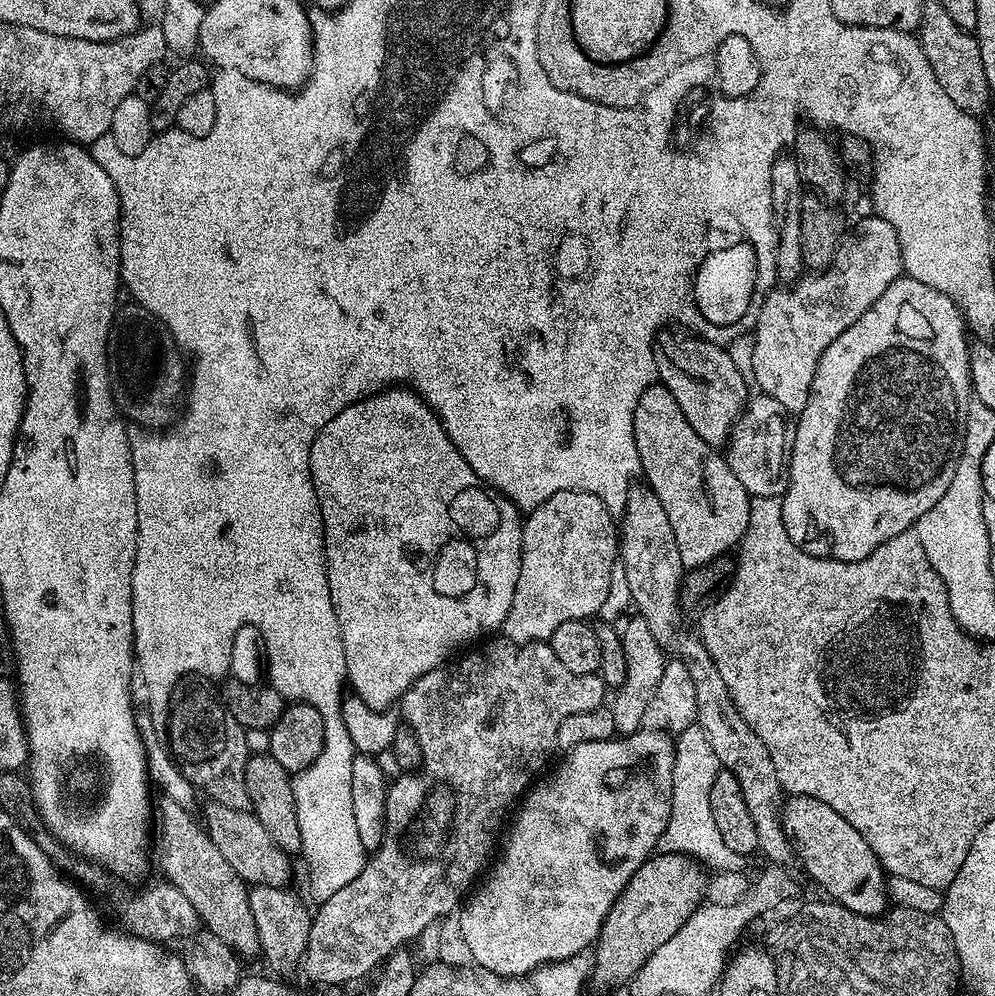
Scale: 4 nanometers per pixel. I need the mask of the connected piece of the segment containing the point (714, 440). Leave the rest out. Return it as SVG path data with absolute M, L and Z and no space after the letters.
M672 330L656 333L652 350L659 383L674 394L674 402L678 402L682 414L686 414L686 422L694 426L694 434L698 434L702 442L713 446L727 445L728 435L750 399L749 384L738 374L727 347L711 344L701 336L675 336L668 331Z

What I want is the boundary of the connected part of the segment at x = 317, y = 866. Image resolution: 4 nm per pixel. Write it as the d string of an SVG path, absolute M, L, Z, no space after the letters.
M322 746L322 754L318 754L316 759L316 768L324 768L324 772L340 768L340 776L308 776L308 796L294 795L298 831L302 834L299 855L304 856L308 863L308 892L316 902L334 898L342 886L350 886L350 882L354 882L364 869L366 859L366 849L362 846L362 838L358 838L354 823L354 802L350 802L348 772L344 769L344 759L348 756L340 756L340 751L339 746Z

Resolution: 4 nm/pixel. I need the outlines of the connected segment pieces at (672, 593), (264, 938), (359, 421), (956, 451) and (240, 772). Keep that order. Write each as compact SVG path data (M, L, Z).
M644 482L633 483L628 489L622 523L618 528L618 567L626 574L626 586L630 586L631 607L636 608L635 611L644 619L646 626L650 626L654 642L658 642L658 646L664 649L669 657L681 660L686 670L690 670L690 679L694 682L696 723L699 724L702 734L706 734L710 741L710 747L720 760L721 769L734 774L734 778L738 778L738 786L742 786L746 810L750 810L750 818L754 818L754 830L758 830L759 851L764 852L765 861L773 865L787 865L787 860L791 861L794 853L788 835L784 833L782 789L778 782L776 767L770 758L770 750L766 750L762 738L754 734L746 718L742 718L738 706L734 706L730 690L726 690L726 681L722 674L718 674L718 666L714 666L714 658L710 658L703 640L695 631L687 632L684 629L685 621L680 610L680 579L684 577L686 569L682 562L682 554L678 554L678 542L674 542L674 529L670 527L670 518L666 518L666 510L662 510L662 502L658 502L658 498Z
M257 884L249 887L248 901L250 902L250 914L254 914L254 926L258 926L258 938L263 959L268 959L268 964L276 972L288 972L292 967L299 965L304 958L304 951L310 938L313 913L291 892L291 887L275 888L266 884Z
M393 386L393 387L390 387L390 388L386 388L386 389L384 389L384 391L383 391L383 392L376 392L376 393L374 393L374 394L373 394L373 395L372 395L372 396L366 396L366 397L364 397L364 399L363 399L363 400L359 400L359 401L358 401L358 402L354 402L354 403L353 403L353 404L347 404L347 406L345 406L345 407L344 407L344 409L342 409L342 411L340 411L340 413L338 413L338 415L336 415L336 416L335 416L335 417L334 417L334 418L330 418L330 422L326 422L326 426L322 426L322 430L321 430L321 431L320 431L320 433L318 433L318 434L317 434L317 435L316 435L316 437L315 437L315 438L314 438L314 442L313 442L313 443L312 443L312 449L311 449L311 450L309 450L309 452L308 452L308 474L309 474L309 477L310 477L310 486L311 486L311 487L312 487L312 489L313 489L313 490L315 490L315 491L316 491L316 497L317 497L317 498L318 498L318 506L319 506L319 507L320 507L320 521L321 521L321 522L322 522L322 523L323 523L323 524L324 524L324 565L325 565L325 566L326 566L326 570L327 570L327 571L328 571L328 585L329 585L329 586L330 586L330 602L331 602L331 603L332 603L332 605L333 605L333 606L334 606L334 614L335 614L335 615L336 615L336 617L337 617L337 618L338 618L338 626L339 626L339 627L340 627L340 633L341 633L341 634L342 634L342 646L343 646L343 647L344 647L344 657L345 657L345 658L346 658L346 680L347 680L347 683L348 683L348 684L349 684L349 685L350 685L350 688L351 688L351 684L352 684L352 689L351 689L351 691L352 691L352 692L353 692L353 693L354 693L354 695L356 695L356 697L357 697L357 698L358 698L358 699L361 699L361 700L362 700L362 702L364 702L364 703L365 703L365 704L366 704L366 706L368 706L368 707L369 707L369 708L372 708L372 709L373 709L373 710L374 710L374 711L382 711L382 710L384 710L384 709L391 709L391 708L392 708L392 707L393 707L393 705L395 705L395 704L396 704L396 703L397 703L397 701L399 701L399 699L400 699L400 697L401 697L401 696L403 696L403 695L404 695L404 691L405 691L405 690L407 690L407 688L409 688L409 686L410 686L410 685L412 685L412 684L413 684L413 682L414 682L414 681L416 681L416 680L417 680L417 679L418 679L418 678L422 678L422 677L423 677L423 676L425 676L425 675L426 675L426 673L427 673L427 672L429 672L429 671L430 671L430 670L434 670L434 669L435 669L435 668L438 668L438 667L441 667L441 666L443 666L443 665L445 665L445 664L447 664L447 663L449 663L449 661L451 661L451 660L452 660L452 659L453 659L453 657L455 657L455 656L456 656L456 655L457 655L457 653L459 653L459 652L460 652L460 651L461 651L461 649L463 649L463 648L464 648L464 647L465 647L465 646L468 646L468 645L471 645L471 644L472 644L472 643L473 643L473 642L476 642L476 641L479 641L479 640L480 640L480 639L481 639L481 638L484 638L484 637L480 637L480 638L479 638L479 636L484 636L484 635L486 635L486 634L487 634L487 632L492 632L492 631L494 631L494 630L495 630L495 628L496 628L496 631L497 631L497 630L500 630L500 629L503 629L503 627L504 627L504 619L505 619L505 618L506 618L506 614L510 614L510 602L514 602L514 586L518 586L518 570L519 570L519 569L520 569L520 543L521 543L521 542L522 542L522 534L521 534L521 533L520 533L520 529L521 529L521 527L522 527L522 516L521 516L521 513L520 513L520 512L519 512L519 511L518 511L518 509L517 509L517 507L516 507L516 505L515 505L515 504L512 504L512 503L510 503L510 502L509 502L509 500L508 500L508 499L506 499L506 498L505 498L505 496L504 496L504 495L502 495L502 494L501 494L501 492L497 492L497 491L496 491L496 489L494 489L494 488L490 488L490 487L488 487L488 485L487 485L487 484L485 484L485 483L484 483L484 481L483 481L483 480L480 480L480 479L479 479L479 478L478 478L478 474L474 474L474 470L470 470L470 466L469 466L469 465L468 465L468 463L467 463L467 462L466 462L466 458L462 458L462 454L461 454L461 453L460 453L460 452L459 452L459 450L457 450L457 449L456 449L456 447L455 447L455 446L454 446L454 442L453 442L453 441L452 441L452 439L451 439L451 438L449 438L449 437L448 437L448 435L447 435L447 434L446 434L446 430L445 430L445 429L444 429L444 427L443 427L443 426L442 426L442 422L441 422L441 421L440 421L440 420L439 420L439 418L438 418L438 417L437 417L437 416L436 416L436 415L434 415L434 413L432 413L432 407L430 407L430 406L429 406L429 405L428 405L428 403L427 403L427 402L426 402L426 401L425 401L425 400L423 400L423 399L422 399L422 398L421 398L421 396L419 396L419 394L417 394L417 393L416 393L416 392L414 392L414 391L412 391L412 389L411 389L411 388L409 388L409 387L407 387L407 386Z
M904 274L900 279L890 282L890 286L886 286L882 298L878 298L878 302L874 302L874 306L866 310L866 314L862 314L862 318L858 318L854 326L842 330L842 334L838 334L838 338L834 338L834 342L826 346L818 362L818 370L814 370L810 398L806 398L806 406L795 421L790 478L782 497L782 522L786 526L786 534L806 554L842 562L865 560L874 550L878 550L878 546L890 542L890 538L909 531L922 518L922 514L926 514L926 510L930 510L930 506L934 506L934 502L938 502L938 498L946 494L946 489L954 478L954 469L958 467L958 458L962 454L966 410L974 398L968 361L969 343L966 319L959 306L946 294Z
M195 674L184 676L176 683L168 710L166 744L171 755L183 765L184 775L201 793L204 791L208 795L207 799L211 803L230 806L230 810L247 812L251 809L252 803L246 794L246 782L244 781L244 767L250 755L246 746L245 729L234 718L234 714L226 710L221 689L217 685L215 688L212 684L215 683L211 679Z

